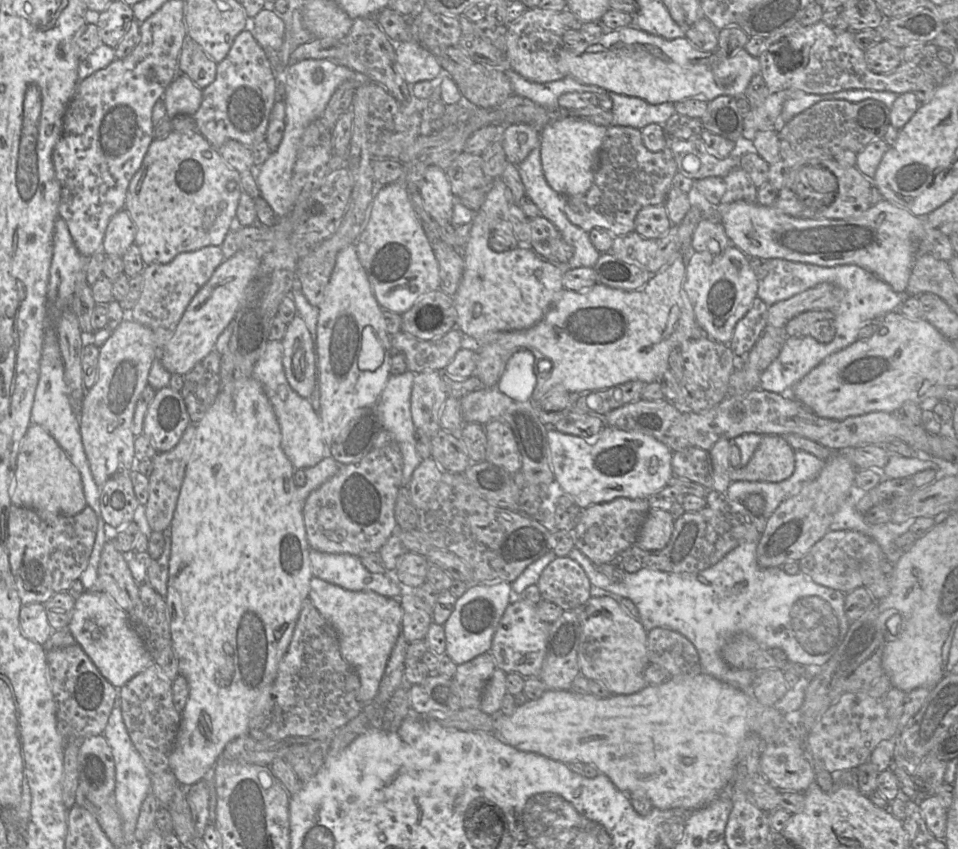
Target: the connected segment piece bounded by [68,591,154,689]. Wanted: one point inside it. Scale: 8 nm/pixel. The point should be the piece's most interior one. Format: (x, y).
(105, 632)

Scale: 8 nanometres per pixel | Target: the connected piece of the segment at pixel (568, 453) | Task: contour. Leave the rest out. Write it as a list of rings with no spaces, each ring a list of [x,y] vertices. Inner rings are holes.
[[[604,426],[595,436],[583,437],[562,433],[548,428],[547,438],[550,463],[555,480],[563,493],[568,494],[574,504],[585,509],[591,505],[612,501],[618,497],[629,499],[648,498],[668,485],[672,478],[673,452],[662,442],[640,432],[625,431],[613,426]]]

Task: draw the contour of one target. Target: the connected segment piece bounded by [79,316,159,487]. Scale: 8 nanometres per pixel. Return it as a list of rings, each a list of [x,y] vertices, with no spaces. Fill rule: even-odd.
[[[127,316],[99,347],[96,382],[86,391],[79,415],[85,454],[94,481],[99,487],[116,473],[135,469],[136,436],[132,433],[133,416],[137,400],[148,385],[148,375],[157,356],[159,349],[152,330]]]

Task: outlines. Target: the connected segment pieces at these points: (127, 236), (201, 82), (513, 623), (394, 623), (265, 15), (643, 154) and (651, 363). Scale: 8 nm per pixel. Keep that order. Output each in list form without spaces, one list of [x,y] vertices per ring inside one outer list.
[[[125,209],[118,211],[109,221],[101,250],[106,255],[122,257],[134,243],[135,225]]]
[[[186,39],[179,55],[178,70],[198,88],[204,89],[215,80],[217,63],[197,43]]]
[[[521,598],[510,603],[492,638],[490,653],[496,667],[507,674],[516,672],[524,678],[539,677],[547,651],[550,625],[539,618],[536,605],[532,602]]]
[[[314,576],[310,580],[308,599],[337,632],[340,653],[360,680],[357,696],[360,704],[377,701],[389,656],[401,635],[403,610],[400,602],[372,591],[349,591]]]
[[[262,9],[248,25],[248,30],[266,52],[278,50],[284,41],[285,25],[271,10]]]
[[[610,125],[600,149],[592,186],[584,194],[564,197],[564,212],[571,223],[588,233],[594,228],[603,228],[614,237],[626,235],[634,231],[636,215],[642,208],[665,203],[677,172],[669,146],[651,152],[643,144],[641,130]]]
[[[694,197],[694,205],[678,225],[680,252],[666,267],[652,274],[642,288],[627,291],[596,283],[584,291],[563,289],[553,300],[543,318],[534,326],[520,331],[491,332],[476,340],[478,351],[474,375],[480,379],[484,387],[497,387],[510,357],[519,350],[528,350],[534,355],[534,366],[541,358],[547,358],[552,363],[550,373],[536,376],[536,385],[529,399],[533,403],[539,402],[556,385],[562,385],[570,393],[583,393],[591,390],[607,390],[634,380],[644,383],[658,381],[663,373],[670,369],[669,356],[674,348],[680,347],[687,340],[707,336],[695,319],[693,307],[692,311],[688,311],[681,297],[686,272],[684,250],[692,246],[693,233],[702,218],[703,210]]]

